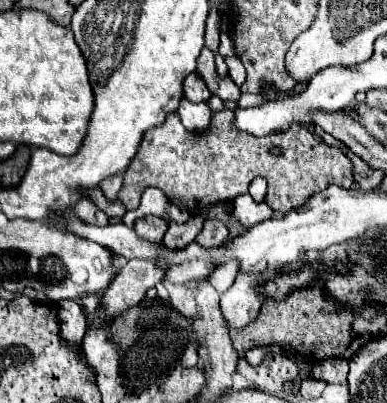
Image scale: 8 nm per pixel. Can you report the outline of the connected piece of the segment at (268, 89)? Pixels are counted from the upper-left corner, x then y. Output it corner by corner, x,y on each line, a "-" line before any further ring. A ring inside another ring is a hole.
262,82
262,92
260,92
260,96
264,96
266,100
284,100
284,98
292,98
292,96
296,96
296,94
294,94
294,92
282,92
282,90
274,88
274,86
268,84
268,82

